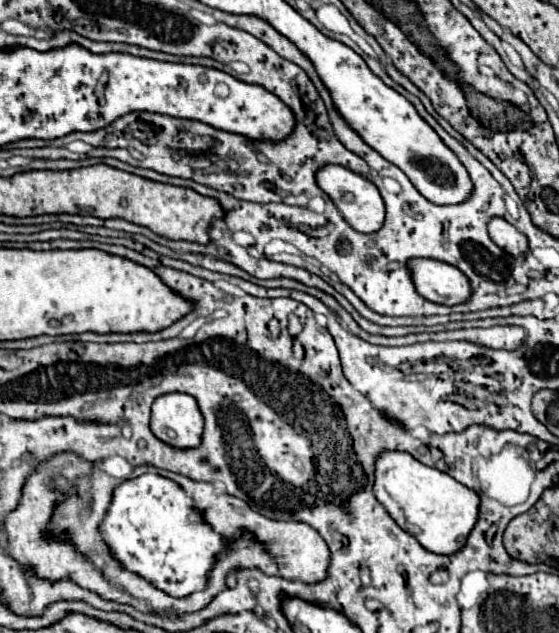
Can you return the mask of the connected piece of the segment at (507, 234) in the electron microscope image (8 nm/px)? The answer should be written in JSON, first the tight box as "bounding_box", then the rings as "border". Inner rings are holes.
{"bounding_box":[488,218,528,256],"border":[[[490,218],[488,234],[496,246],[506,250],[512,256],[524,256],[528,252],[528,240],[504,218]]]}

